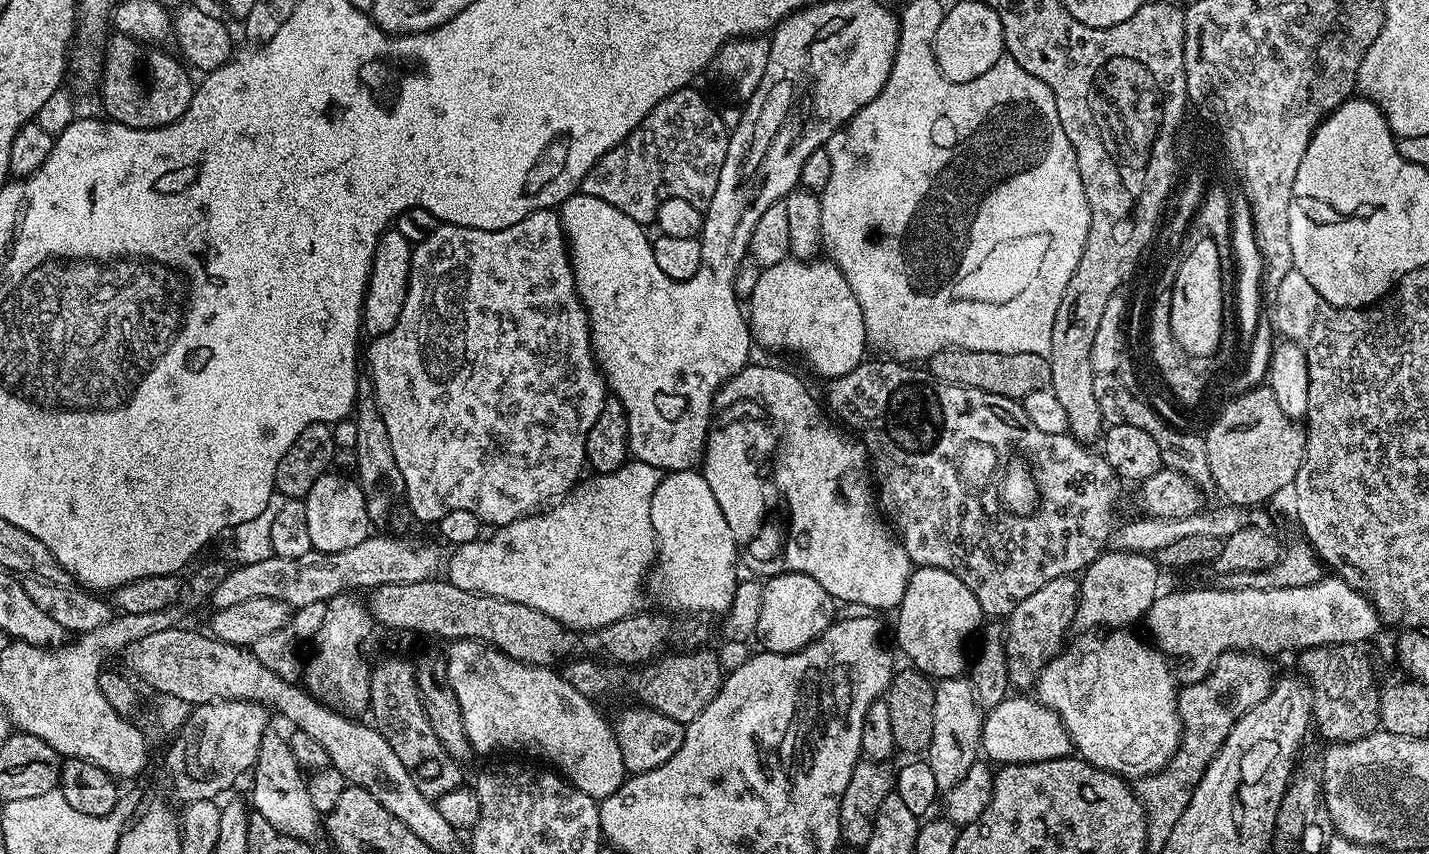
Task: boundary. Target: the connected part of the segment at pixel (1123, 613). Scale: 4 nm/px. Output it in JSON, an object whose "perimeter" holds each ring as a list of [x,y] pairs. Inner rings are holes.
{"perimeter":[[[1115,550],[1101,552],[1099,558],[1091,566],[1085,568],[1082,573],[1075,627],[1077,629],[1084,628],[1080,630],[1124,630],[1132,626],[1135,620],[1143,621],[1161,591],[1160,575],[1162,575],[1162,569],[1151,555],[1143,552],[1118,552]]]}

